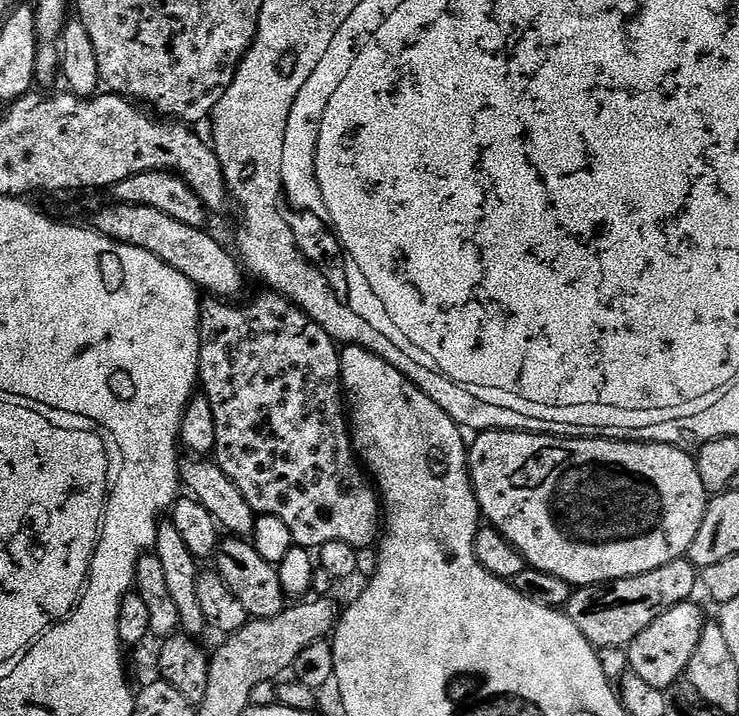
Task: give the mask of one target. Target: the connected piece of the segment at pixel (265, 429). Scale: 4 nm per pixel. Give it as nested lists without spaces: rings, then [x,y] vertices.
[[[264,290],[261,296],[253,298],[249,304],[236,304],[240,302],[216,302],[220,304],[205,303],[200,309],[200,375],[198,377],[199,383],[202,385],[203,395],[210,402],[210,406],[214,410],[214,426],[218,430],[218,438],[216,439],[216,450],[214,453],[214,462],[221,468],[227,476],[232,479],[234,484],[242,490],[242,494],[246,498],[246,502],[250,502],[253,512],[262,516],[277,516],[282,518],[282,522],[286,522],[286,526],[290,526],[290,534],[293,541],[301,548],[309,550],[318,550],[326,542],[334,542],[335,540],[344,540],[347,544],[352,544],[357,550],[363,550],[373,543],[381,535],[382,532],[382,500],[378,495],[377,489],[374,487],[373,481],[370,479],[369,473],[366,471],[363,463],[356,455],[356,449],[352,442],[352,433],[350,431],[350,416],[346,411],[346,397],[344,389],[340,383],[340,353],[341,349],[338,347],[337,341],[333,340],[324,327],[318,322],[311,320],[307,313],[303,311],[295,302],[288,299],[287,296],[281,295],[279,292],[271,290]]]

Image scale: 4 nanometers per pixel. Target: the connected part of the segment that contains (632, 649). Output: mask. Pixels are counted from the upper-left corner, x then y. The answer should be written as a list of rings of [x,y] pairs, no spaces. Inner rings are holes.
[[[687,600],[670,610],[666,610],[659,620],[654,621],[634,642],[627,647],[629,669],[638,678],[650,682],[650,686],[658,686],[672,690],[679,680],[687,673],[688,665],[694,658],[694,650],[698,650],[698,642],[704,633],[706,617],[696,602]],[[680,620],[680,624],[678,621]]]

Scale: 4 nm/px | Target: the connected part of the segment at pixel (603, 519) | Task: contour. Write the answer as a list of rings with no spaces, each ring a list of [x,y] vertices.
[[[484,430],[477,436],[480,437],[470,444],[470,471],[483,519],[491,527],[499,530],[500,534],[507,537],[508,541],[521,552],[529,569],[557,576],[576,588],[586,588],[589,584],[610,584],[613,580],[646,574],[650,570],[658,570],[658,566],[666,566],[689,555],[710,499],[710,494],[702,486],[702,474],[698,474],[696,457],[691,451],[683,452],[680,449],[683,447],[672,442],[645,442],[640,438],[634,440],[593,438],[587,434],[566,436],[543,432]]]

